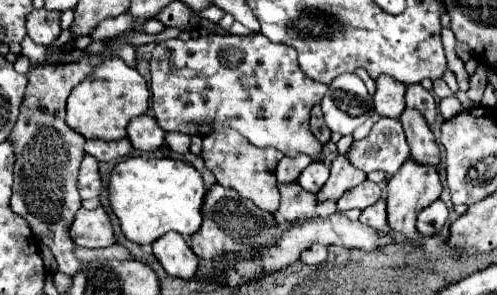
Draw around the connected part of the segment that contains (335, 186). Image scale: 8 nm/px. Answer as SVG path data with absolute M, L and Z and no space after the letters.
M339 154L331 164L331 176L325 182L325 186L317 192L317 200L339 200L339 196L357 184L361 184L367 178L367 174L359 168L355 168L347 156Z

